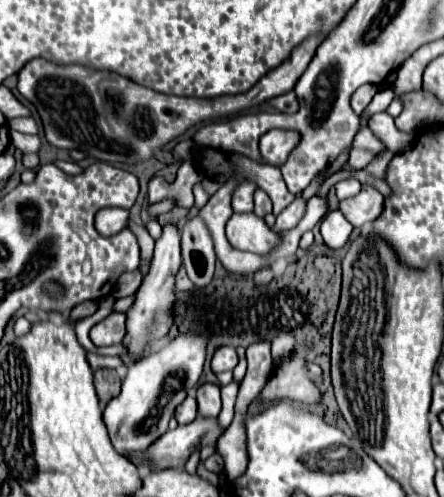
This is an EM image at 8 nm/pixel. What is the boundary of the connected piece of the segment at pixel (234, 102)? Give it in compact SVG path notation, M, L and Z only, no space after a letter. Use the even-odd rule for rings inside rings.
M310 35L304 39L304 43L294 47L292 55L280 67L274 67L242 95L228 95L218 99L164 95L136 85L118 73L94 71L82 65L54 65L46 59L32 59L26 63L26 67L18 73L18 91L36 107L44 125L46 141L52 147L68 151L78 149L104 163L134 165L150 157L160 157L162 145L182 135L196 123L214 117L226 117L292 91L322 39L324 35Z

